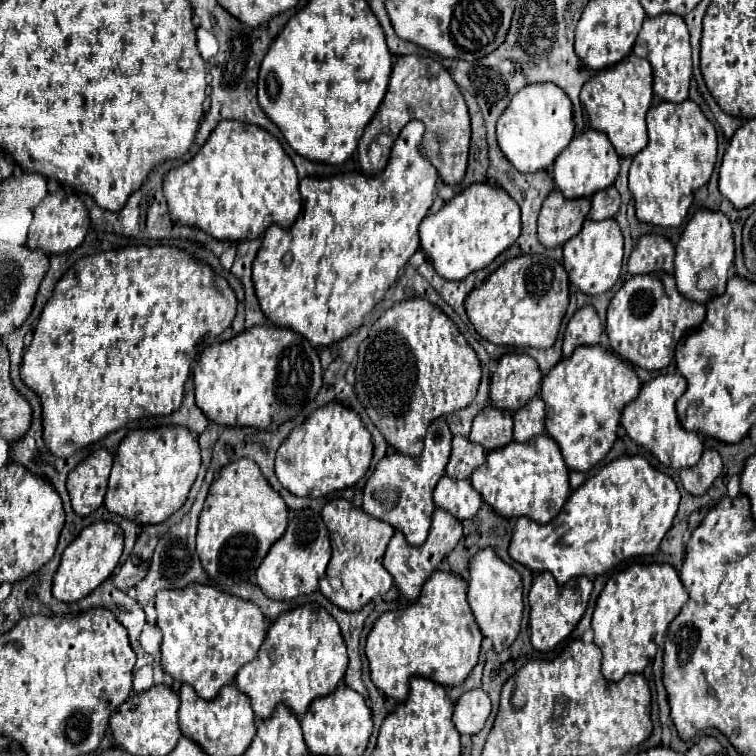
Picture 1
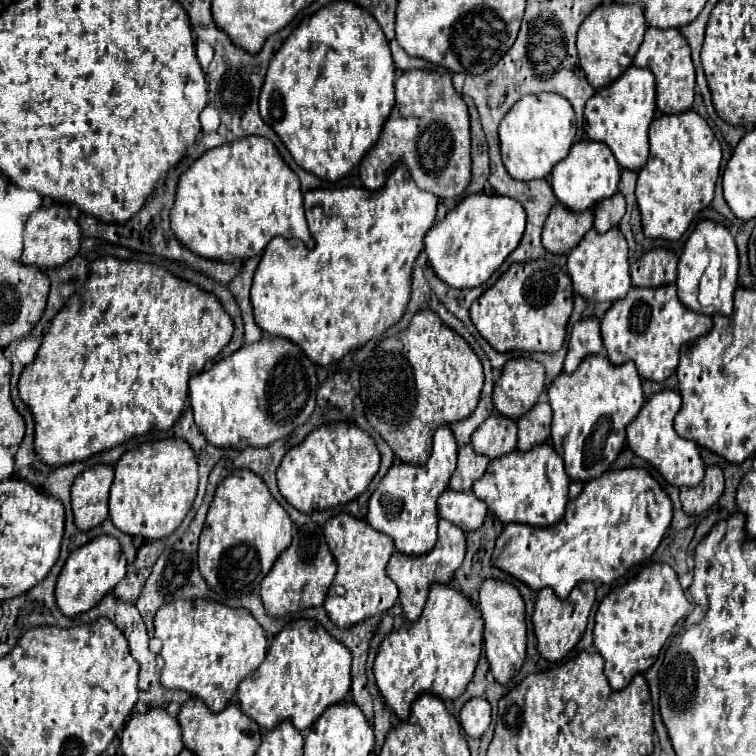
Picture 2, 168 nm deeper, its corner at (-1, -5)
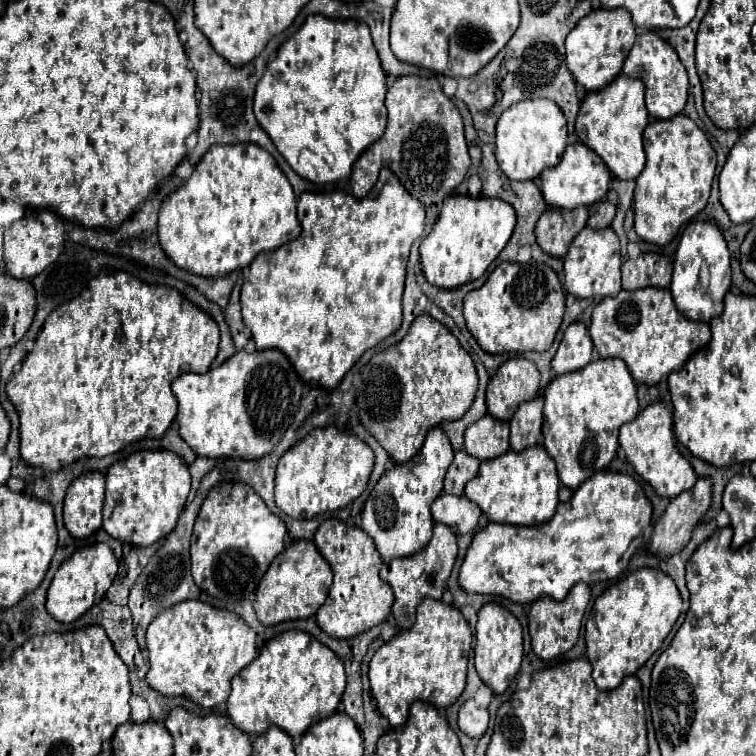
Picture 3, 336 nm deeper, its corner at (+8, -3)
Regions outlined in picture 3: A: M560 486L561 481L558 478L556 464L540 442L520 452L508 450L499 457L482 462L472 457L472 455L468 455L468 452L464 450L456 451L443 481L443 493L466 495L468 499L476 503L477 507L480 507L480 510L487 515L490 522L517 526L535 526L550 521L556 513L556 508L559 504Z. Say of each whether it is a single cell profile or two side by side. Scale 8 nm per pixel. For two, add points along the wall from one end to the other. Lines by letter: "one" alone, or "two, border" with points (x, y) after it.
A: two, border (480, 462), (476, 473), (464, 486), (463, 493)

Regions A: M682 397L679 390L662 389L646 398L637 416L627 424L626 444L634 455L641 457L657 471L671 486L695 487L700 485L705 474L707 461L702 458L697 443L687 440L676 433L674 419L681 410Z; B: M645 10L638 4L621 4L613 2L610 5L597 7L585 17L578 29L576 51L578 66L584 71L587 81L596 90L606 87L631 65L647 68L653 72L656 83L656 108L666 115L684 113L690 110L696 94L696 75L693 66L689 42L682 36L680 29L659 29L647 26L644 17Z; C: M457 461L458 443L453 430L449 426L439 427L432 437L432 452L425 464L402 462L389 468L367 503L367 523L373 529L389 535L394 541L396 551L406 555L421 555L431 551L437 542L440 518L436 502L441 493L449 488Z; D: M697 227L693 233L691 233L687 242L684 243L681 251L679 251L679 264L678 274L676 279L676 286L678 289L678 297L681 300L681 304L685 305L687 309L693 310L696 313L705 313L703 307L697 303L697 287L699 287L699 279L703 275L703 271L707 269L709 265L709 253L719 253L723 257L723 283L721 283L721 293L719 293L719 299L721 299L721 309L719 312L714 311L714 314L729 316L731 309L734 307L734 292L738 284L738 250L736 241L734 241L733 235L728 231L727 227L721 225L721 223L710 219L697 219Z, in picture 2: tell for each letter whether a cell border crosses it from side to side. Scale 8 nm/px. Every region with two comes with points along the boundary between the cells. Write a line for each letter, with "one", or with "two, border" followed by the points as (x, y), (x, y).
A: one
B: two, border (648, 26), (634, 54), (632, 64)
C: one
D: one

